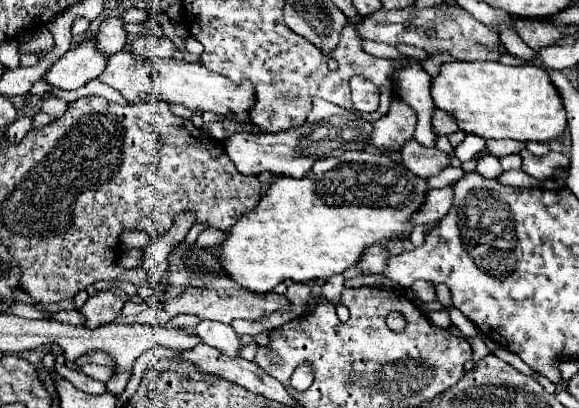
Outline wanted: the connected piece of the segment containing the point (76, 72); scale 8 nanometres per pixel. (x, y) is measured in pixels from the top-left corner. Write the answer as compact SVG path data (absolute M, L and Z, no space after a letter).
M94 38L84 40L76 50L68 50L42 80L54 88L76 90L96 78L106 64L106 58L94 48Z

